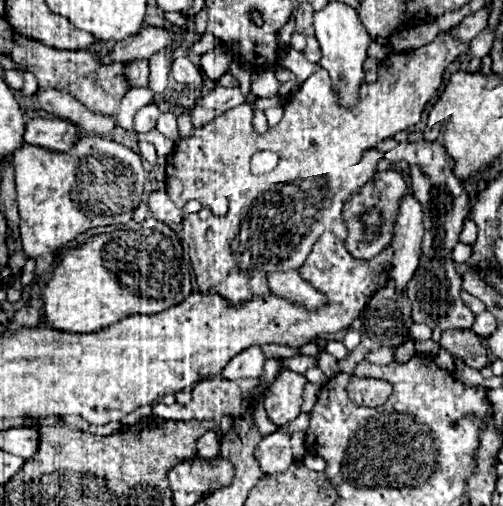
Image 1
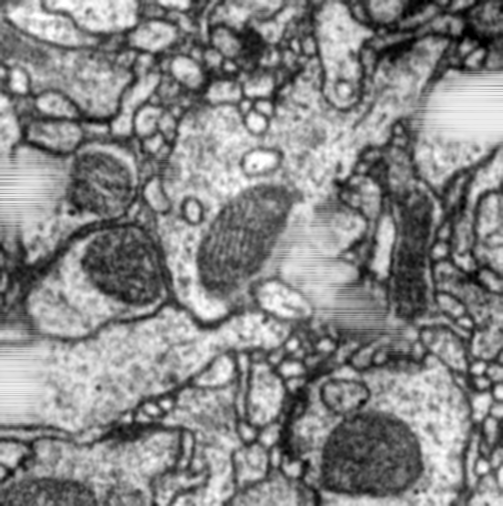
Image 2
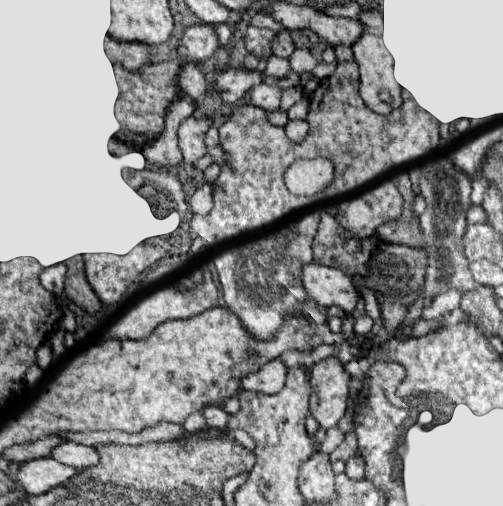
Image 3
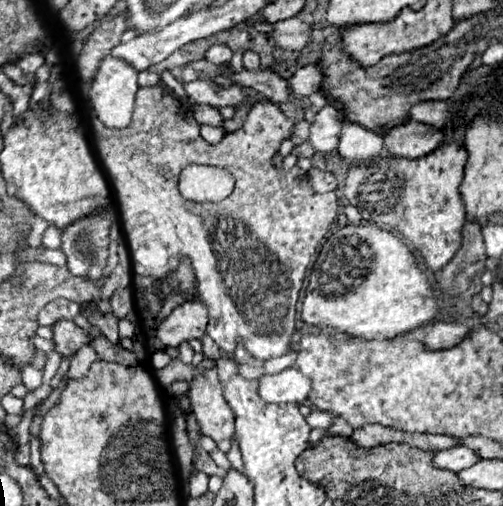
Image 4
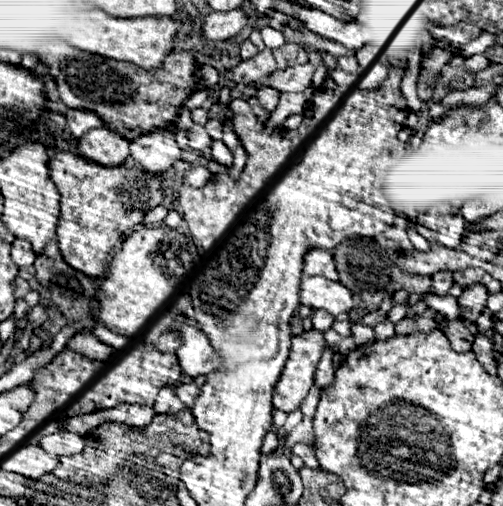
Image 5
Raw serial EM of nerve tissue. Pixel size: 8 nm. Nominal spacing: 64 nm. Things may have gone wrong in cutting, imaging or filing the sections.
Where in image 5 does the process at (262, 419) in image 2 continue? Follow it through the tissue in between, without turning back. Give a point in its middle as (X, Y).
(291, 390)

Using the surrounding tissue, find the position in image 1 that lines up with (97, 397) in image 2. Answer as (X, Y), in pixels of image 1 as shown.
(121, 389)

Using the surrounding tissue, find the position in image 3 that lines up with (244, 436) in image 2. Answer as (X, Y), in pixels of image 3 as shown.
(307, 439)

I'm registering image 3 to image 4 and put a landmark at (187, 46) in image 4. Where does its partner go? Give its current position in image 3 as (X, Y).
(306, 32)

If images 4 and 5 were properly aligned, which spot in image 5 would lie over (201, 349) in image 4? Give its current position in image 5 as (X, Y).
(302, 319)

